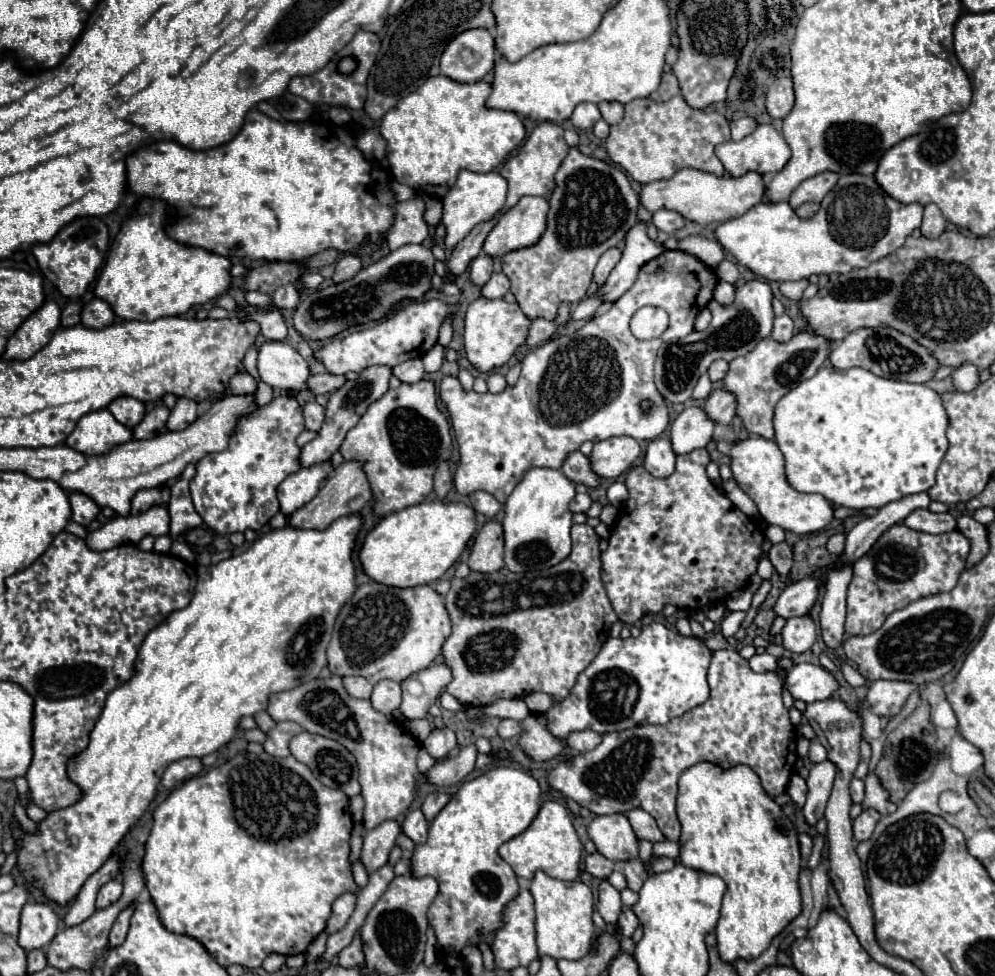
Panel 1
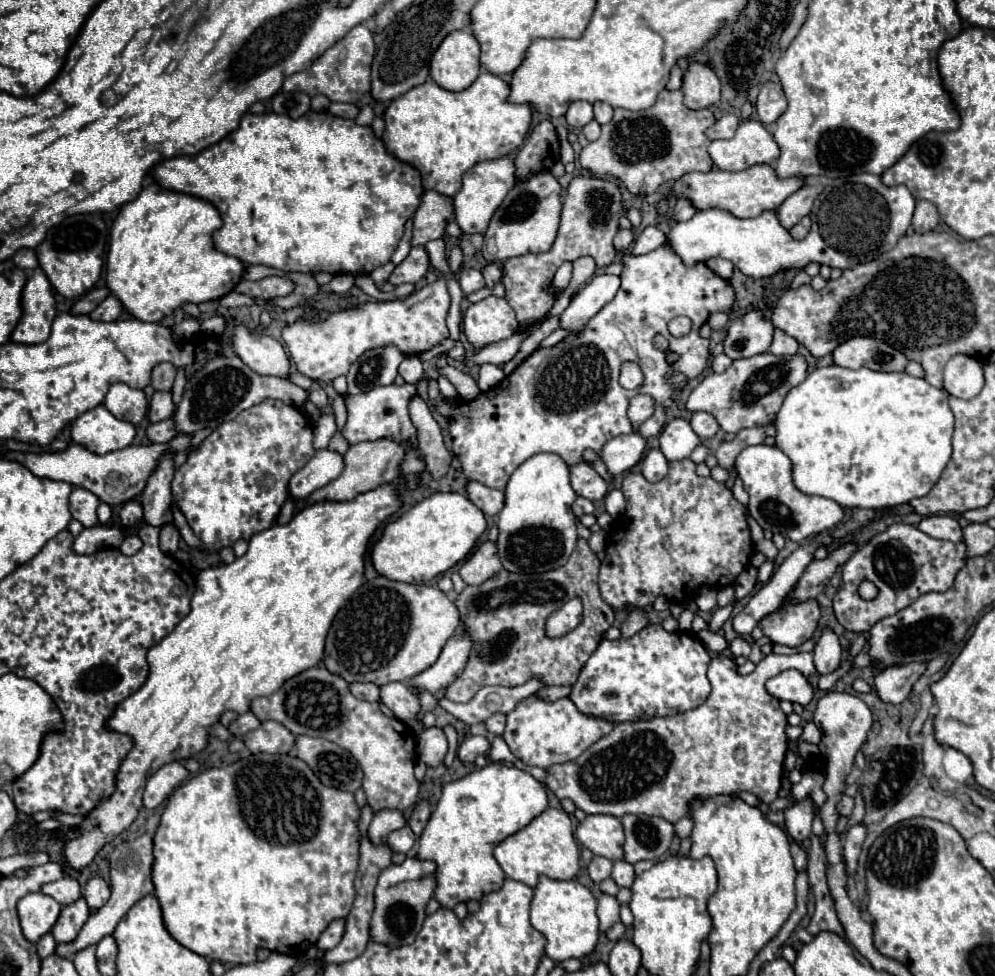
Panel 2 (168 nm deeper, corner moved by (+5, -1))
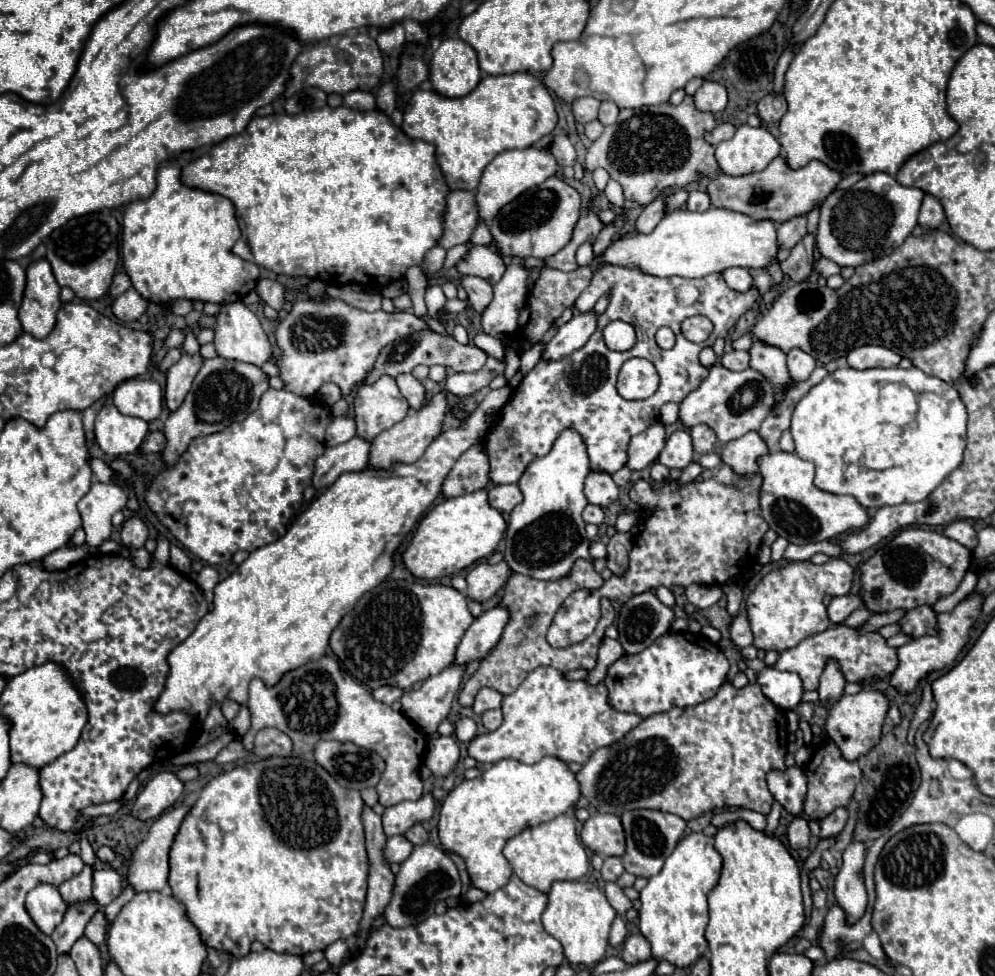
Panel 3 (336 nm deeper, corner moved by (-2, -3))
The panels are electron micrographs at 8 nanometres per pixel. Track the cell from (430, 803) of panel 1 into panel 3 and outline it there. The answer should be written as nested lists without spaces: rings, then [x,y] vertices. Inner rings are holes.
[[[414,824],[414,826],[412,826],[404,836],[406,836],[406,840],[408,840],[408,842],[412,842],[414,846],[424,844],[424,842],[428,842],[428,838],[430,838],[430,836],[428,836],[428,832],[426,832],[420,824]]]

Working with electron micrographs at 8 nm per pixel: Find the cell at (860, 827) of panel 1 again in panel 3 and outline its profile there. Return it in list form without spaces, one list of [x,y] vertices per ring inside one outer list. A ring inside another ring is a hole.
[[[852,842],[844,850],[840,872],[834,879],[834,896],[838,906],[846,912],[846,924],[856,924],[866,912],[866,888],[862,866],[866,858],[866,846]]]

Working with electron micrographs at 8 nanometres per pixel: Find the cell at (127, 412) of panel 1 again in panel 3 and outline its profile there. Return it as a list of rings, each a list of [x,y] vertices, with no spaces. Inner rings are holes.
[[[132,378],[114,390],[114,404],[122,414],[138,416],[146,422],[156,420],[162,412],[162,388],[152,378]]]

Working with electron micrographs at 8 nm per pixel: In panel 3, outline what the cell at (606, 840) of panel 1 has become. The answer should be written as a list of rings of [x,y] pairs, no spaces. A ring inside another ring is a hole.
[[[592,812],[580,830],[582,842],[602,856],[624,856],[624,830],[614,814]]]

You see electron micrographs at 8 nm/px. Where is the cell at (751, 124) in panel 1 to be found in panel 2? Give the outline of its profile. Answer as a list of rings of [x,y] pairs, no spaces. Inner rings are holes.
[[[725,114],[721,120],[717,120],[709,130],[707,136],[711,140],[729,140],[735,136],[735,130],[739,128],[741,120],[735,114]]]

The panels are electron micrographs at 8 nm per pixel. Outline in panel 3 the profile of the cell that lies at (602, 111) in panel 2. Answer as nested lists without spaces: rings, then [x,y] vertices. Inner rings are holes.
[[[602,102],[600,104],[600,114],[598,114],[598,120],[602,124],[614,124],[618,118],[618,106],[614,102]]]

